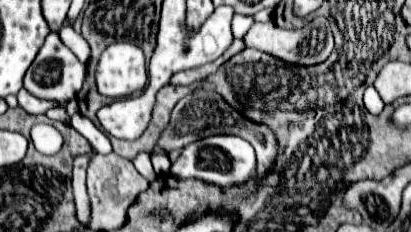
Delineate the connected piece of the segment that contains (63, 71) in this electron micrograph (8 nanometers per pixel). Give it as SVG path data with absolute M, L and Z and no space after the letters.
M50 33L44 41L44 47L38 51L34 63L30 65L28 73L24 75L24 89L36 95L38 99L58 101L62 105L74 99L76 93L82 89L84 75L86 75L86 65L80 63L78 57L60 41L58 33Z

